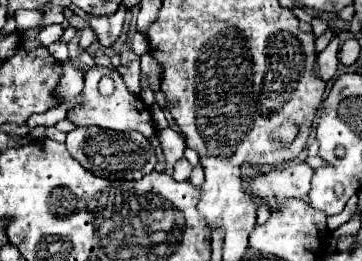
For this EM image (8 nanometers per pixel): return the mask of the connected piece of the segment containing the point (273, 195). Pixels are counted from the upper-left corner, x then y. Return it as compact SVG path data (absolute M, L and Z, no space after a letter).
M307 162L295 164L285 168L283 172L269 172L263 176L257 176L251 182L251 190L255 196L263 198L271 208L275 208L279 200L283 198L301 198L307 200L307 192L311 188L313 168Z

